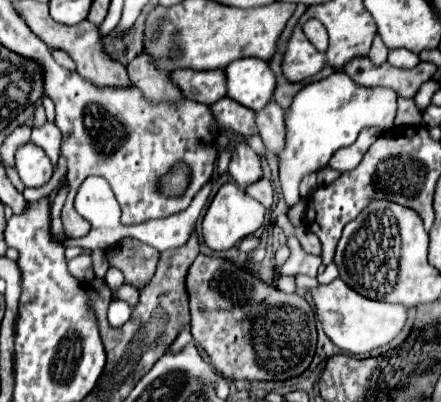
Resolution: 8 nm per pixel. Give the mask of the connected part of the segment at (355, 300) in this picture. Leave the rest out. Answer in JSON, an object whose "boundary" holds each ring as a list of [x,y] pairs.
{"boundary":[[[340,278],[334,280],[332,284],[314,288],[312,298],[316,304],[318,320],[322,322],[326,336],[344,354],[350,354],[350,356],[370,356],[376,348],[390,344],[406,324],[406,308],[402,304],[364,298],[352,288],[348,288]]]}

